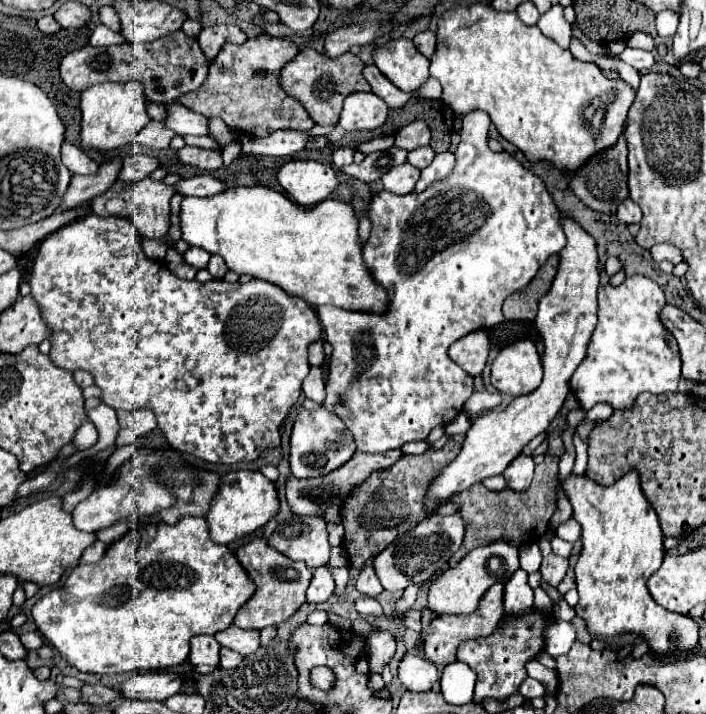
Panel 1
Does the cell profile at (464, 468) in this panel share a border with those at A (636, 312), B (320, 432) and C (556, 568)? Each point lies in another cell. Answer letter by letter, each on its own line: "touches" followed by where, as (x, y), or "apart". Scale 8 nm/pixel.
A: touches (588, 341)
B: apart
C: apart

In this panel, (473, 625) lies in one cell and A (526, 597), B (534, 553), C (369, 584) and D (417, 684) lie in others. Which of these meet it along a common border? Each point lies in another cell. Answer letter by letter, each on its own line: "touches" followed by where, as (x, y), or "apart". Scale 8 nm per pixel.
A: touches (502, 600)
B: apart
C: apart
D: touches (430, 660)

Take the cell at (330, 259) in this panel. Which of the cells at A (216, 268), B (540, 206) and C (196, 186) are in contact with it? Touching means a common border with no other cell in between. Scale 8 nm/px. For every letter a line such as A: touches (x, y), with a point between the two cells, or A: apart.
A: touches (223, 259)
B: touches (374, 280)
C: touches (203, 196)

